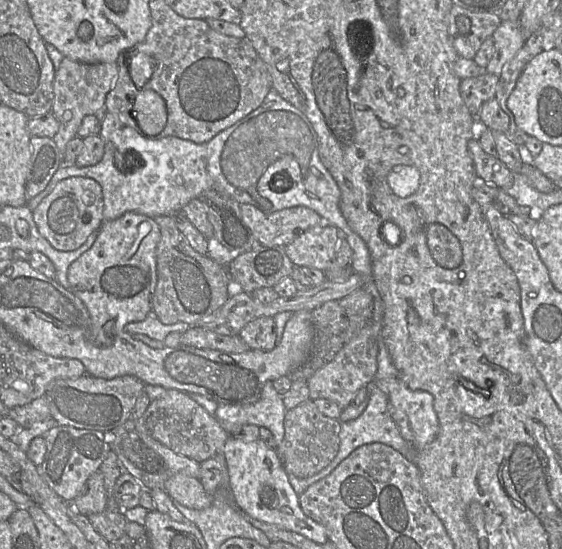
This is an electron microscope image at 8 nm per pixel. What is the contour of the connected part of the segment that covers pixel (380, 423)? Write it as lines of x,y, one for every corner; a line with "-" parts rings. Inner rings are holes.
369,384
365,387
368,390
368,405
363,413
354,420
341,423
341,430
339,432
339,450
331,463
319,473
309,478
301,479
294,475
288,475
290,484
298,496
305,492
307,488
314,483
327,477
345,458
350,455
351,452
365,444
382,443
388,445
413,462
416,449
401,436
394,420
392,419
387,394
377,386
372,385
373,384

